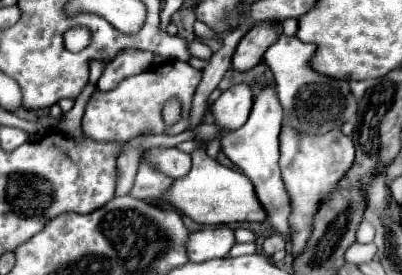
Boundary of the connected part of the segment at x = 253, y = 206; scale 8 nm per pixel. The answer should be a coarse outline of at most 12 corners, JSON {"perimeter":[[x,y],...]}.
{"perimeter":[[191,153],[165,203],[203,225],[267,221],[249,179]]}

